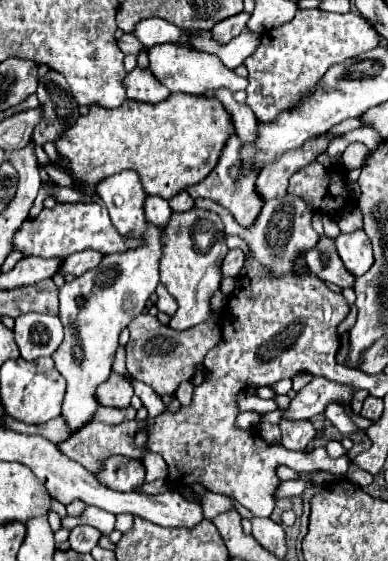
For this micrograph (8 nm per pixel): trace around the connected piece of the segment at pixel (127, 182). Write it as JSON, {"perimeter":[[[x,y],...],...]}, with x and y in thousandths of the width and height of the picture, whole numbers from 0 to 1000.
{"perimeter":[[[325,303],[294,310],[253,328],[253,349],[263,353],[268,367],[284,378],[284,392],[294,406],[314,421],[366,424],[376,414],[376,389],[371,389],[371,339],[351,307]]]}

